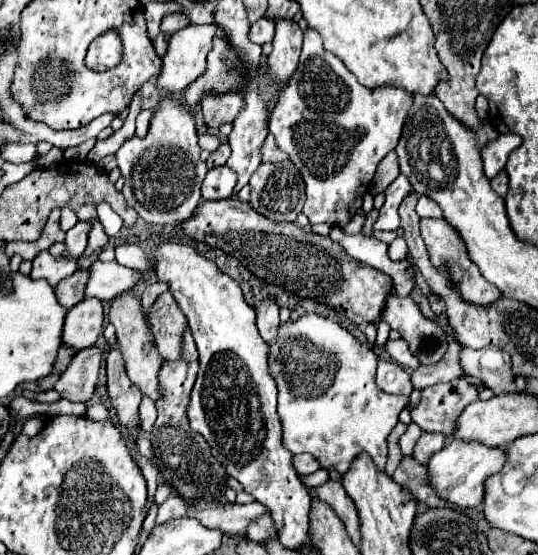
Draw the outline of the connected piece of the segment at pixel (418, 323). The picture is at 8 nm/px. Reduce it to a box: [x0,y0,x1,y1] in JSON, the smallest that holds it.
[382,291,448,365]

